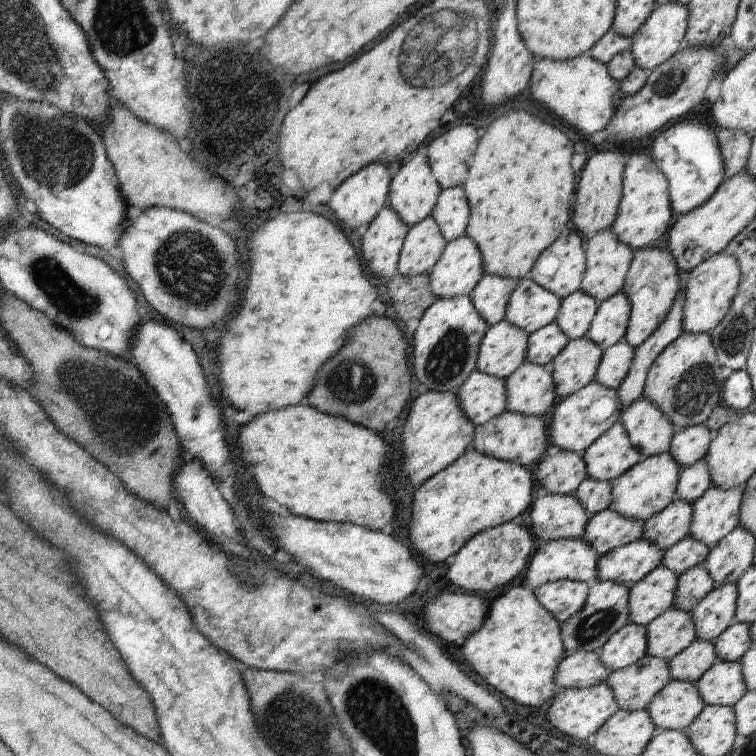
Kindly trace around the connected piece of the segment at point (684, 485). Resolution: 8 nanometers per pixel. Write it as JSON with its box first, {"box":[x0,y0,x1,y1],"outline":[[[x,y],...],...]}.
{"box":[676,461,712,503],"outline":[[[706,461],[681,467],[677,482],[676,498],[690,503],[696,502],[712,486],[711,474]]]}

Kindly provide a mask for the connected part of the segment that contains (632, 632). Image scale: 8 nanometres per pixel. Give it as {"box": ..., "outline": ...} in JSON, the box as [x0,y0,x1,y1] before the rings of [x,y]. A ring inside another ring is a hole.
{"box":[599,623,647,672],"outline":[[[628,623],[615,632],[599,650],[601,663],[614,672],[636,664],[647,654],[646,627]]]}

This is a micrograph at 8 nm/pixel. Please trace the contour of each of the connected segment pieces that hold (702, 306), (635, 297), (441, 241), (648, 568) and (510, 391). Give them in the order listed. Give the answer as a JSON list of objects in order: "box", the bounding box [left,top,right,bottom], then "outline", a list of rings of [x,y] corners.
[{"box":[682,250,741,333],"outline":[[[726,250],[708,257],[693,268],[685,280],[682,330],[687,333],[708,333],[726,316],[732,299],[736,296],[741,279],[738,261]]]},{"box":[621,246,681,348],"outline":[[[652,246],[635,249],[621,290],[628,297],[631,306],[630,320],[624,338],[630,346],[638,348],[666,320],[681,291],[679,273],[680,268],[667,249]]]},{"box":[399,216,447,277],"outline":[[[431,216],[412,225],[399,254],[399,275],[413,277],[428,273],[438,262],[446,243],[447,240]]]},{"box":[596,538,664,587],"outline":[[[645,538],[612,549],[597,562],[596,581],[629,587],[662,565],[664,551]]]},{"box":[505,361,555,416],"outline":[[[524,361],[506,381],[506,406],[505,410],[523,415],[541,416],[546,414],[554,404],[555,382],[551,375],[550,366],[535,365]]]}]

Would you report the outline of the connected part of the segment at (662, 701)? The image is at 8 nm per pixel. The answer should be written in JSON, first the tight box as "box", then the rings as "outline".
{"box":[646,679,705,731],"outline":[[[672,679],[649,702],[646,710],[657,730],[684,731],[705,705],[695,682]]]}

